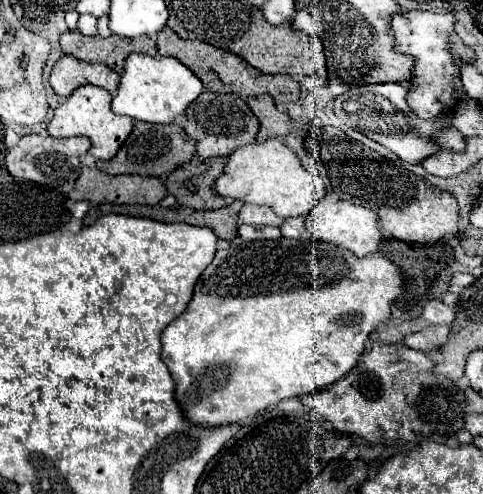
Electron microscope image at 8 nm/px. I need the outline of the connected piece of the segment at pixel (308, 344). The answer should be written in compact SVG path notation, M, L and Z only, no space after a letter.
M308 236L308 250L306 250L306 238L290 240L290 238L278 238L278 240L256 240L248 242L236 248L228 250L218 250L216 258L212 264L204 270L200 280L196 282L196 292L192 302L188 304L186 312L178 316L162 334L162 358L176 382L176 398L186 412L186 416L202 426L220 426L224 422L238 422L244 424L248 418L256 416L256 412L262 412L266 408L276 406L284 398L294 398L294 396L306 396L316 392L318 388L326 388L328 384L340 380L348 370L352 370L358 362L358 358L366 350L366 342L372 332L384 322L390 320L390 308L394 300L402 294L404 286L404 274L402 270L390 262L386 256L380 252L368 254L364 258L358 258L354 252L348 252L340 246L332 246L326 242L320 242L316 238Z

